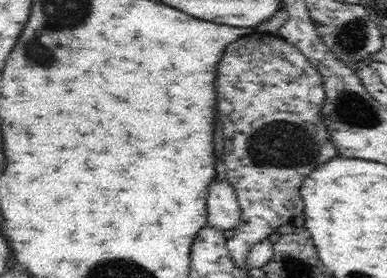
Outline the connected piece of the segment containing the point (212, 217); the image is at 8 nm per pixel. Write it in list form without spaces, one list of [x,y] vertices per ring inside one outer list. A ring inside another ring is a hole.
[[[228,182],[211,183],[207,199],[208,220],[206,225],[216,230],[230,230],[239,223],[241,217],[240,203],[235,190]]]

